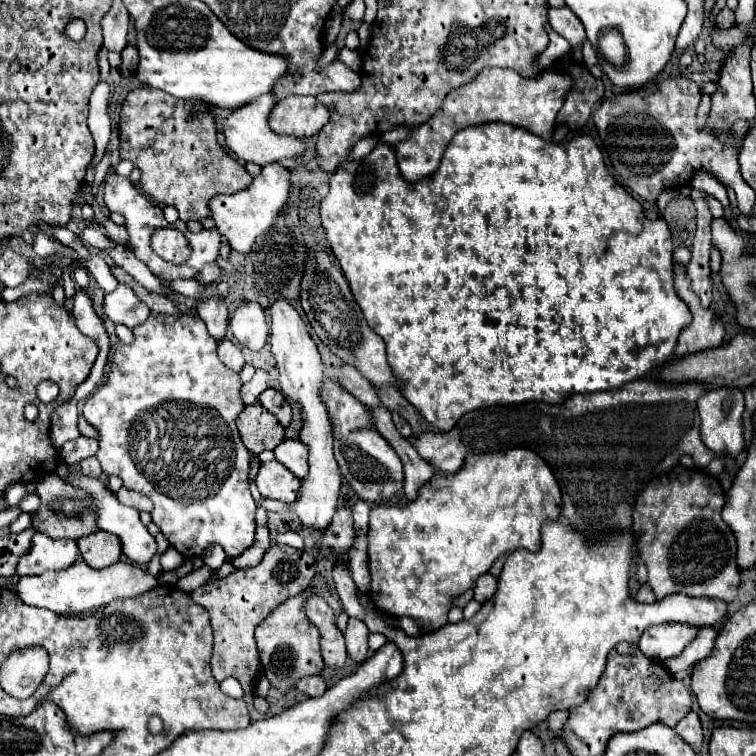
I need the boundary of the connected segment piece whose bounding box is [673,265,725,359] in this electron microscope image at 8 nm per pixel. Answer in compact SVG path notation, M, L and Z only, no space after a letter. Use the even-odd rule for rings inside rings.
M675 265L675 289L677 289L677 295L681 295L681 299L689 305L689 309L693 313L693 323L681 331L673 359L685 357L689 353L699 353L699 351L721 347L723 335L725 335L723 323L713 319L711 309L701 307L699 297L691 291L689 281L679 265Z

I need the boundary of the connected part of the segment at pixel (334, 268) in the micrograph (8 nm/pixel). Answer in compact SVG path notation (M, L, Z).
M313 253L309 255L305 263L305 277L301 283L301 305L305 309L307 321L315 329L317 337L343 361L353 367L357 367L369 381L373 381L375 387L393 385L397 387L397 377L387 363L387 351L383 339L367 325L363 311L359 309L357 301L353 299L353 293L347 285L347 279L341 271L341 267L325 253Z

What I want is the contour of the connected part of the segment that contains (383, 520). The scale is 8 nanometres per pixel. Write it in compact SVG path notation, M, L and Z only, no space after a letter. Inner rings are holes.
M515 447L505 453L469 453L465 459L465 465L461 471L453 475L435 475L423 489L419 489L419 497L415 501L409 501L405 509L397 509L397 505L373 505L371 507L371 519L369 519L369 573L371 573L371 591L369 597L375 603L379 611L393 613L393 615L407 615L421 623L423 631L435 631L437 627L443 627L447 623L447 613L451 609L451 601L465 593L467 589L473 589L479 575L487 573L489 567L499 559L501 555L507 555L515 549L527 549L537 551L541 549L541 523L545 519L557 519L561 515L561 489L557 485L557 479L549 465L531 449Z

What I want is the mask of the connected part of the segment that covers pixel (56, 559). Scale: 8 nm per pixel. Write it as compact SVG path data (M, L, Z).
M35 533L31 549L19 559L17 575L39 575L43 571L67 569L79 559L79 549L73 539L53 539L45 533Z

